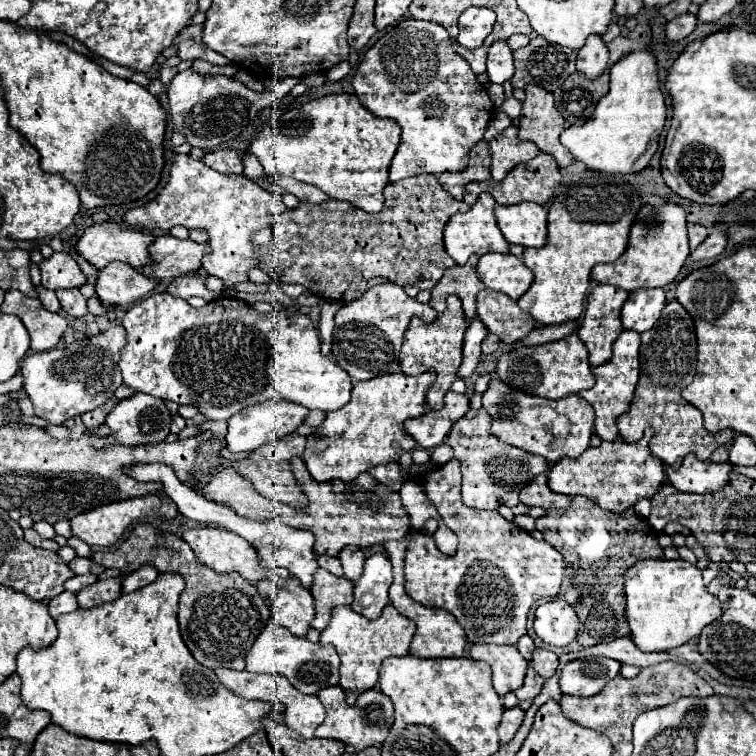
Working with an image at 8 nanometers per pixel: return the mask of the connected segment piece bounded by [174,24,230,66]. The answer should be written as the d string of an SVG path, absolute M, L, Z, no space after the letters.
M192 24L186 26L176 38L174 38L174 46L176 46L176 56L180 60L206 60L210 64L216 66L228 66L230 60L220 56L218 52L212 52L204 42L202 42L202 24Z

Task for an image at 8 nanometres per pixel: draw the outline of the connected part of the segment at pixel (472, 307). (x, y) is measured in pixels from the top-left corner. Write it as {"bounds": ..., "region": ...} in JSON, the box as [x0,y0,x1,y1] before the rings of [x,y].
{"bounds":[428,256,486,318],"region":[[[470,256],[464,266],[456,264],[448,268],[444,276],[432,288],[432,296],[428,302],[430,308],[442,314],[446,310],[446,298],[450,294],[456,294],[462,300],[466,318],[474,318],[476,316],[476,294],[486,288],[484,282],[476,274],[476,264],[478,264],[478,256]]]}

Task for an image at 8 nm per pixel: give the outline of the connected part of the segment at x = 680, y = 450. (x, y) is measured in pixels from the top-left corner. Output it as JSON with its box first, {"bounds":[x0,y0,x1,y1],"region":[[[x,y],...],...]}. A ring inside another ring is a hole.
{"bounds":[618,300,734,466],"region":[[[672,300],[664,306],[664,312],[654,328],[640,334],[640,382],[634,392],[634,400],[628,412],[618,418],[620,436],[628,442],[636,442],[644,428],[652,426],[654,436],[650,440],[650,450],[658,456],[664,464],[678,466],[686,454],[696,454],[698,460],[708,460],[712,452],[734,438],[732,430],[722,432],[708,432],[704,428],[704,420],[696,406],[688,404],[682,398],[682,390],[694,380],[696,376],[696,332],[694,320],[682,308],[678,300]]]}

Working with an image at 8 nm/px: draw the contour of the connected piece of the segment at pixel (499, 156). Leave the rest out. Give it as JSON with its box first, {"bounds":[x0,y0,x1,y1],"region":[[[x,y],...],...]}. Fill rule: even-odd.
{"bounds":[490,126,540,182],"region":[[[508,126],[506,130],[502,130],[498,136],[494,136],[490,140],[490,150],[492,150],[492,180],[500,182],[504,180],[504,176],[522,162],[528,162],[530,158],[534,158],[540,150],[536,148],[536,144],[532,142],[522,142],[516,136],[518,128],[516,126]]]}

